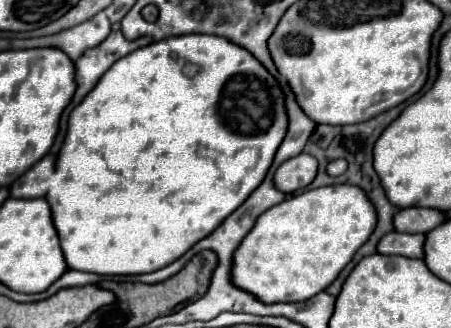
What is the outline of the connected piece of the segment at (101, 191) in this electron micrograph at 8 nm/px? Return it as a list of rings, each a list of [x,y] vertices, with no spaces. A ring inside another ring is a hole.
[[[215,35],[169,37],[119,59],[119,63],[115,63],[115,67],[111,67],[111,71],[107,71],[107,75],[103,75],[103,79],[99,79],[99,83],[87,93],[87,97],[71,111],[67,123],[67,135],[61,145],[59,159],[55,163],[55,179],[45,195],[47,203],[51,203],[51,217],[55,223],[55,231],[59,231],[59,241],[63,247],[63,257],[67,259],[67,267],[97,275],[139,275],[157,271],[173,263],[185,251],[189,251],[197,241],[207,237],[259,187],[267,169],[271,167],[279,143],[285,137],[285,131],[287,131],[287,113],[279,83],[249,51],[237,47],[235,43],[223,37]]]

